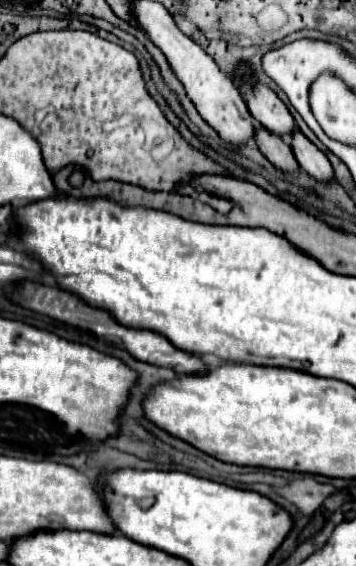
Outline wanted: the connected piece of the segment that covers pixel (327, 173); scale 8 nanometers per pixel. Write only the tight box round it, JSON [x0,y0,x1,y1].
[291,129,335,185]

